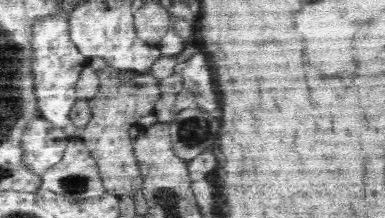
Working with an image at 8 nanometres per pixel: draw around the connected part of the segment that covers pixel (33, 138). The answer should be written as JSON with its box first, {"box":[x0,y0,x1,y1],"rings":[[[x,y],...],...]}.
{"box":[21,117,70,176],"rings":[[[44,117],[29,122],[21,138],[23,163],[38,176],[62,160],[66,143],[70,138]]]}

